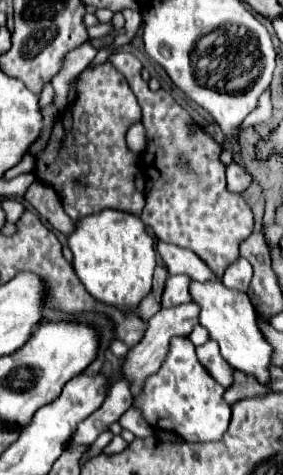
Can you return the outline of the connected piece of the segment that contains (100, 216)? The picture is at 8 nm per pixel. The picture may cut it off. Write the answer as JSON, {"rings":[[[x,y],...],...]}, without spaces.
{"rings":[[[103,209],[87,215],[75,223],[75,231],[69,235],[69,249],[73,251],[73,269],[77,277],[97,301],[127,311],[135,309],[151,291],[157,251],[155,239],[147,233],[139,215],[117,209]]]}

